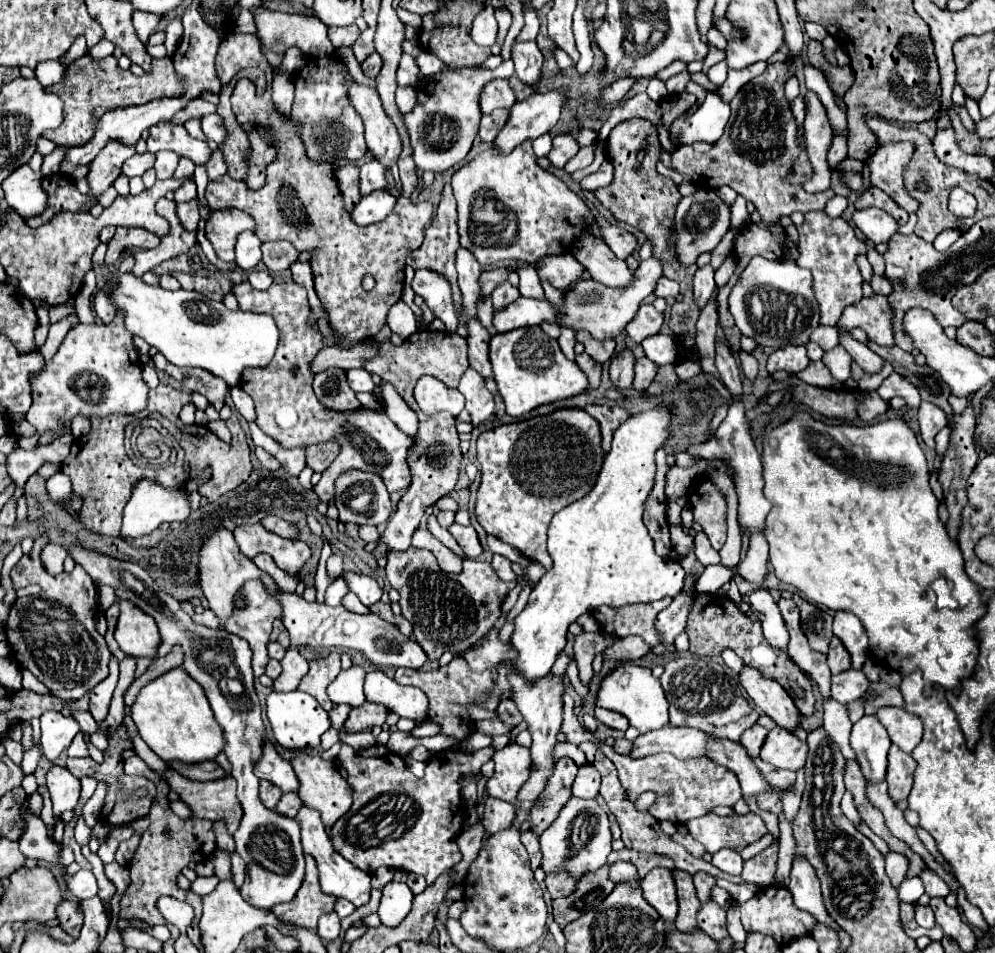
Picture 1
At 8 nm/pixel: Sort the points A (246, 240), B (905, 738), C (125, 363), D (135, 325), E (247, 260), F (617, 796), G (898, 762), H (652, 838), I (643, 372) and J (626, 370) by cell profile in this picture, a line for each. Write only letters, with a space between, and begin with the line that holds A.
A E
B
C
D
F H
G
I
J

